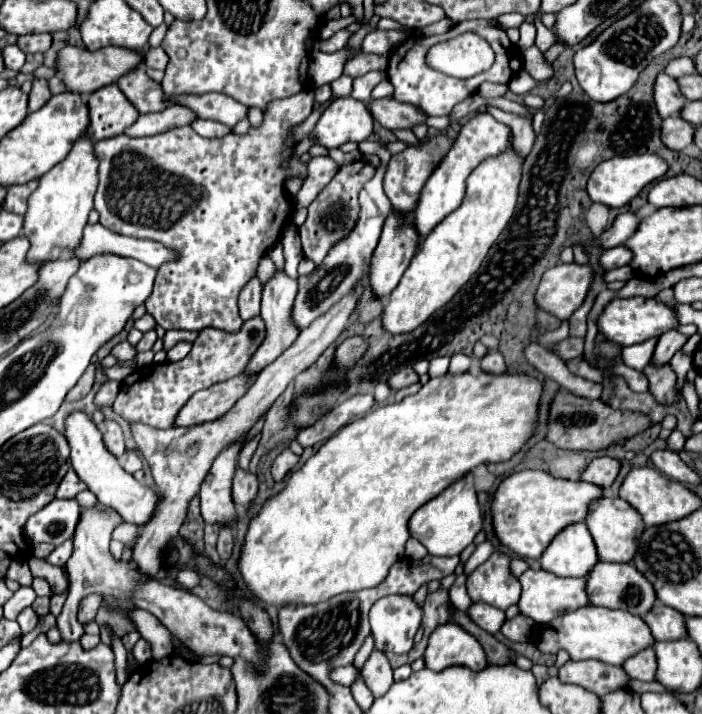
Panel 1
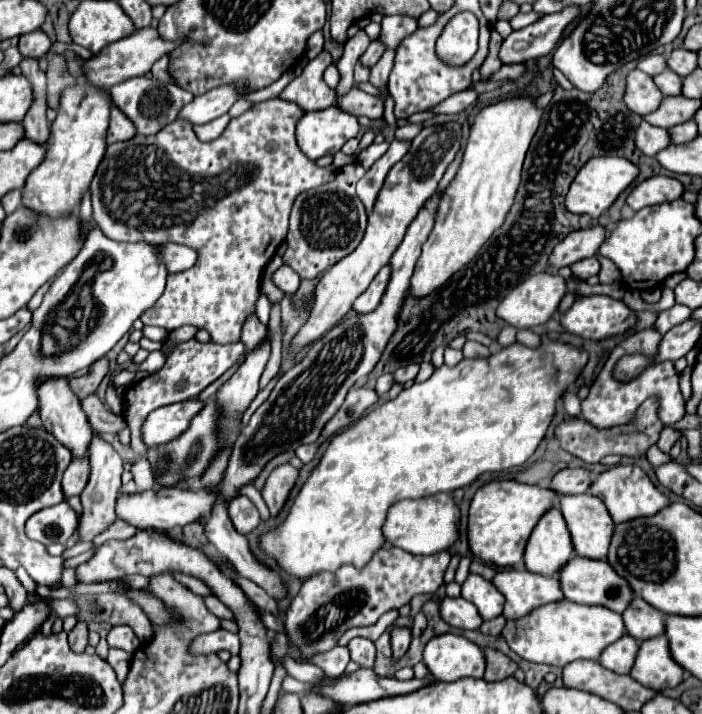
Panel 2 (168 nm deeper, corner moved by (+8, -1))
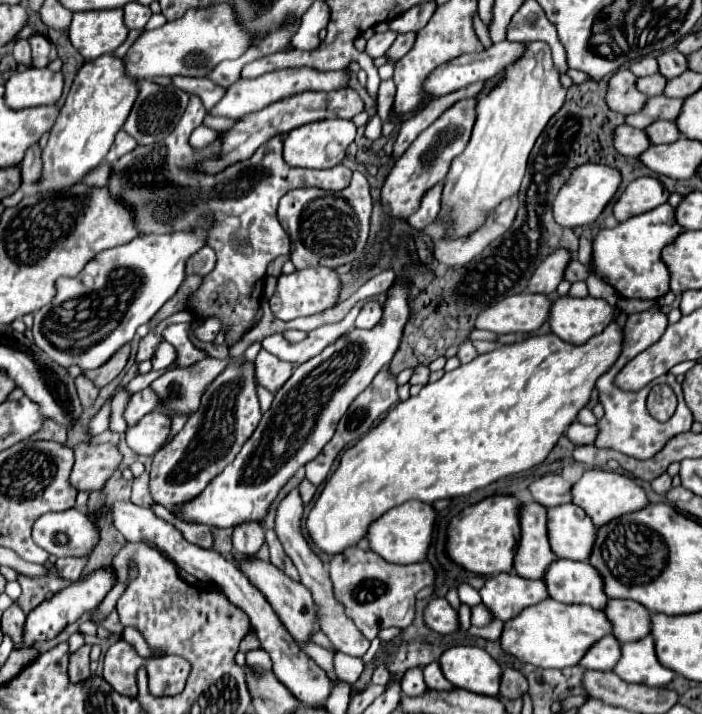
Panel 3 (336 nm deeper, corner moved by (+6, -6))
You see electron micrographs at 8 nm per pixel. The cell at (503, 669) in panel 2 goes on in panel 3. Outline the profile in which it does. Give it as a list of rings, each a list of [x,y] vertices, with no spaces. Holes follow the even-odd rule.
[[[504,668],[500,678],[500,696],[504,698],[518,698],[528,690],[528,682],[524,674],[514,668]]]

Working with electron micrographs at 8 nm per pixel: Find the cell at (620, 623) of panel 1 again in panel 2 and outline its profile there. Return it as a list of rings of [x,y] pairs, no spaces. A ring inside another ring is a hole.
[[[568,599],[532,609],[526,617],[510,619],[502,631],[508,647],[522,659],[532,663],[546,663],[552,667],[564,667],[576,659],[598,659],[604,647],[614,643],[626,633],[622,615],[612,613],[608,607],[580,605]]]

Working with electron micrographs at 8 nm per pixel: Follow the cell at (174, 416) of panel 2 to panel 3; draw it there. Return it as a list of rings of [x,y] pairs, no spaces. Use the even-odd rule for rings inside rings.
[[[158,410],[142,418],[142,422],[138,422],[136,426],[128,428],[126,442],[136,454],[154,456],[166,444],[170,430],[172,430],[172,418],[162,410]]]

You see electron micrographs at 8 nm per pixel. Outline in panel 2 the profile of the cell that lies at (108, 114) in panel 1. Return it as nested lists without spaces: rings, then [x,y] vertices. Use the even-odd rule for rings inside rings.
[[[112,107],[112,117],[110,117],[110,129],[108,129],[108,143],[116,143],[116,141],[128,141],[136,135],[136,129],[132,125],[132,121],[128,121],[124,117],[124,113],[120,113],[120,109]]]

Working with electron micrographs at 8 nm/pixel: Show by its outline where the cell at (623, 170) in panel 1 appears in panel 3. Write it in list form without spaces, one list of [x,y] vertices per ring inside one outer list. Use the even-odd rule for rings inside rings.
[[[604,164],[578,166],[578,170],[574,170],[574,174],[570,174],[568,182],[562,186],[562,190],[558,192],[558,198],[554,200],[556,222],[560,226],[568,226],[568,228],[594,224],[598,220],[598,216],[604,212],[604,208],[608,206],[608,202],[614,198],[620,182],[622,182],[622,174],[612,166],[604,166]]]

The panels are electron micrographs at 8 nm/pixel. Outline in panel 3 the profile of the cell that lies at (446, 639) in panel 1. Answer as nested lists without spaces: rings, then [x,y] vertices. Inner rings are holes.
[[[454,646],[440,656],[438,664],[444,678],[454,686],[476,694],[498,696],[498,678],[502,670],[486,650],[478,646]]]

